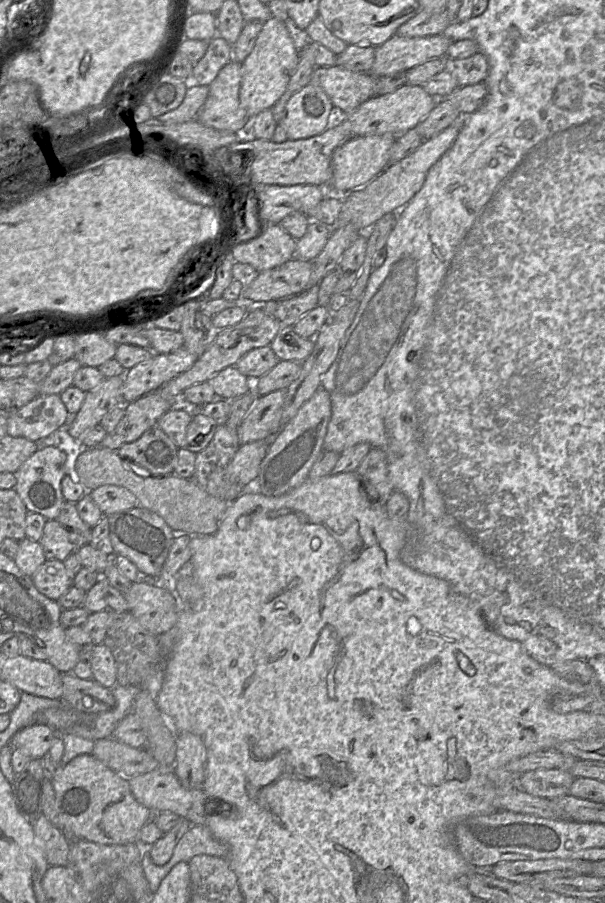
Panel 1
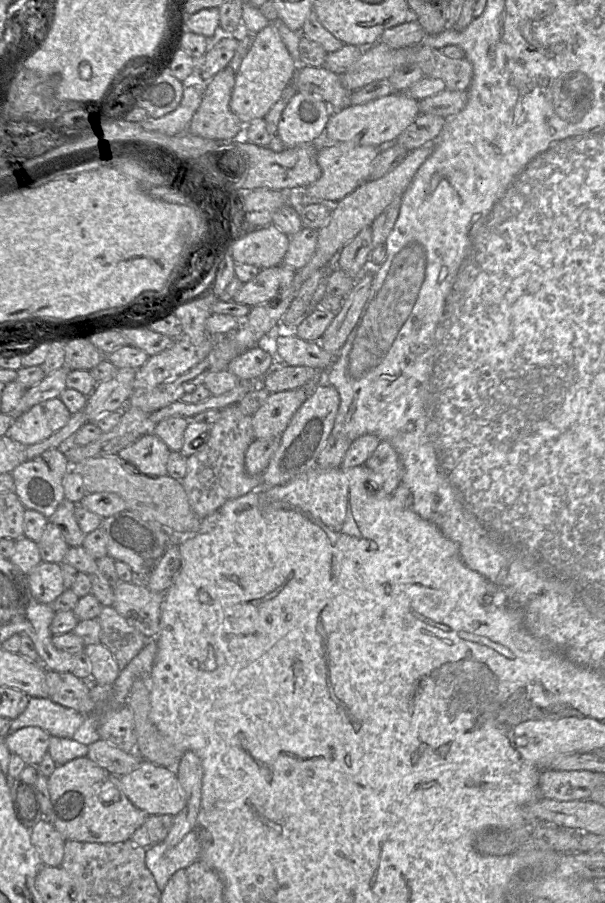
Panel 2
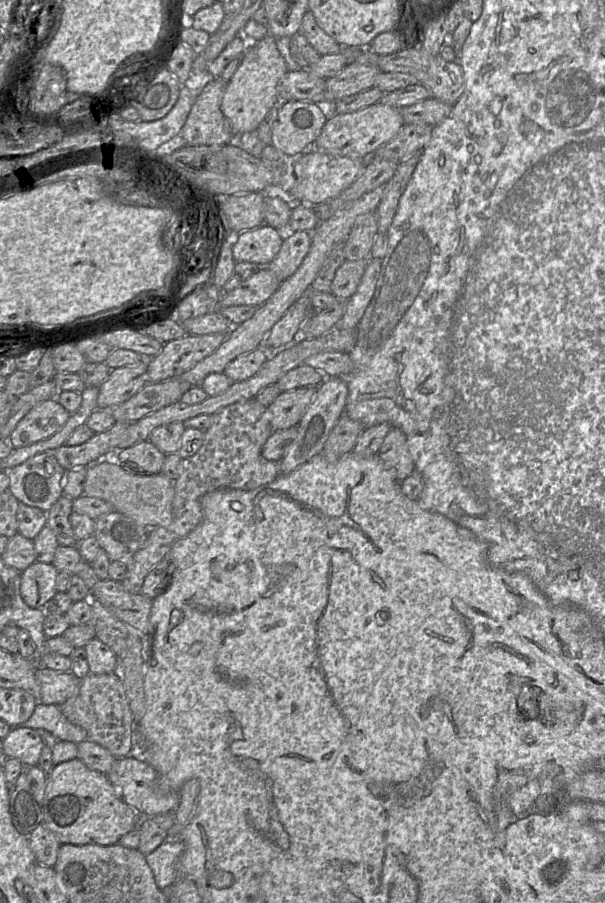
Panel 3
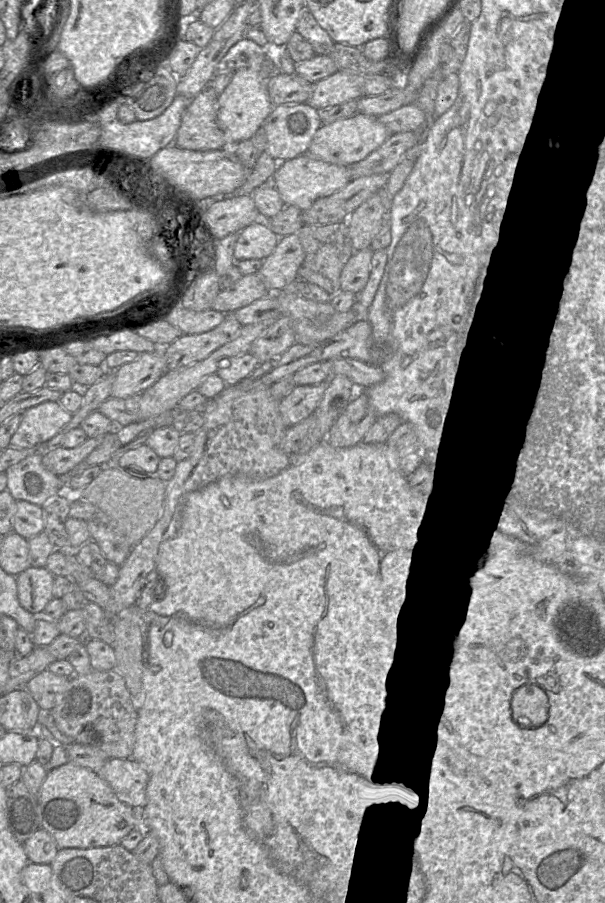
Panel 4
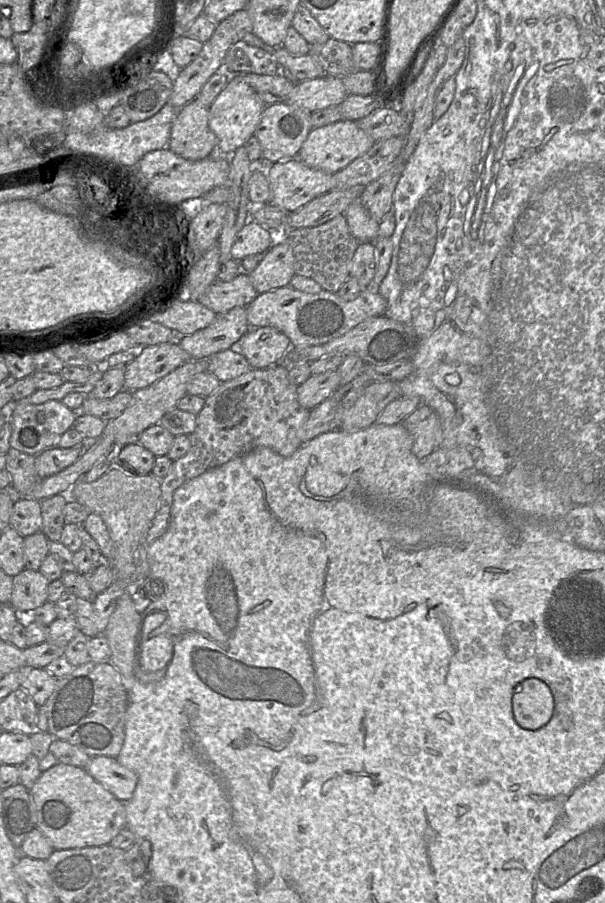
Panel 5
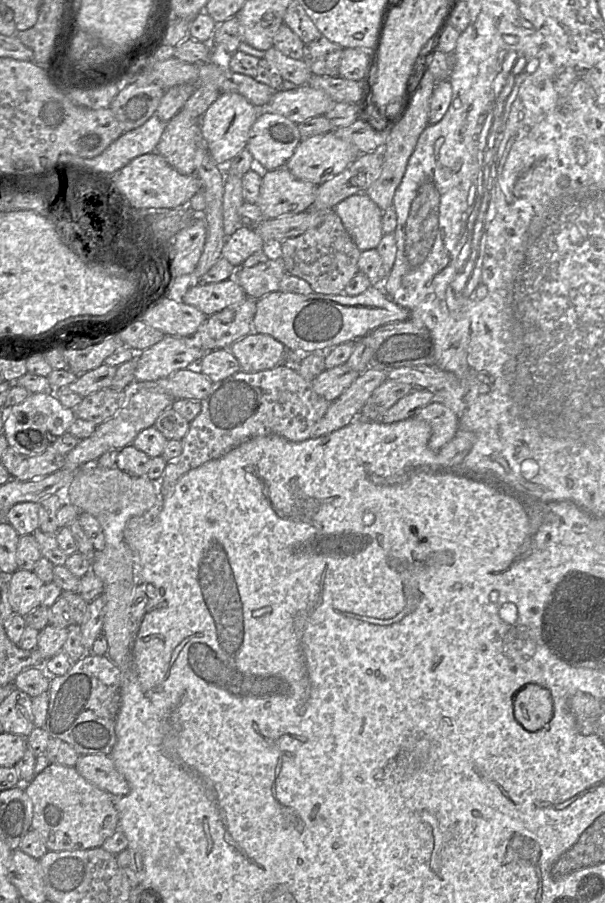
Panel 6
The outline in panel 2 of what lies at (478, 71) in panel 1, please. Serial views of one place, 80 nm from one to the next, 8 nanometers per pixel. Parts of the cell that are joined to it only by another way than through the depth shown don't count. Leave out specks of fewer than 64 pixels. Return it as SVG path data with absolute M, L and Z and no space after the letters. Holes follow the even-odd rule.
M427 45L409 47L413 47L414 53L408 54L408 63L419 66L425 77L443 80L446 90L468 90L473 78L473 67L468 59L449 58L437 48Z

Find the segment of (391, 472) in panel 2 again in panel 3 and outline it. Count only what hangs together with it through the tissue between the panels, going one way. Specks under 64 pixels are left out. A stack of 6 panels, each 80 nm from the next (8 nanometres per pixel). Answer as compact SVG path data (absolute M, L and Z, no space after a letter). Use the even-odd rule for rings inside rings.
M392 428L386 435L377 456L394 471L399 482L405 480L414 471L414 462L406 436L398 428Z

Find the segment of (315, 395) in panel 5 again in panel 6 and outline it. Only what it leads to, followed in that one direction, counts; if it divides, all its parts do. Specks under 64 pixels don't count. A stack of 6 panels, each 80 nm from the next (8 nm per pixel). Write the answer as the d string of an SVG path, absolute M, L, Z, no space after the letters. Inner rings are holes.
M346 363L326 369L312 380L313 390L327 401L336 400L358 377L360 373Z

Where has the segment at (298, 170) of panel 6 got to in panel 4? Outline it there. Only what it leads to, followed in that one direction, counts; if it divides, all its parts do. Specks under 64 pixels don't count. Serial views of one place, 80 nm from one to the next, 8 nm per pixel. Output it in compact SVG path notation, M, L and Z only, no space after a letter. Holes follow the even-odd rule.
M356 113L349 118L340 119L330 124L322 124L312 139L308 153L325 162L350 167L365 159L390 135L390 131L378 120L378 117Z

